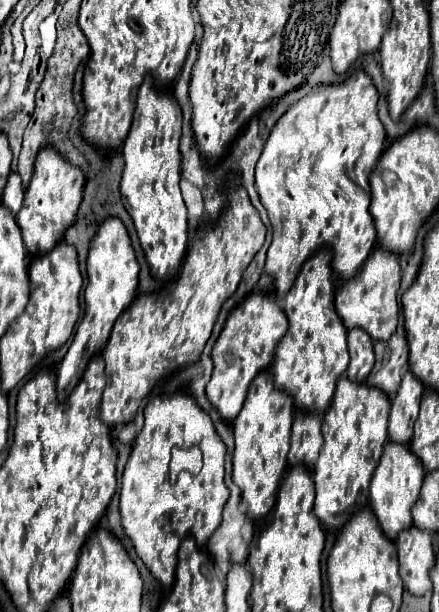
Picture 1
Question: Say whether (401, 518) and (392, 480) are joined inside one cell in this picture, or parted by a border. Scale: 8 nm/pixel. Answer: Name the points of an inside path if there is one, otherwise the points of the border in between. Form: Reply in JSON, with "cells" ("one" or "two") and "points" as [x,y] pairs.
{"cells":"one","points":[[404,497]]}

